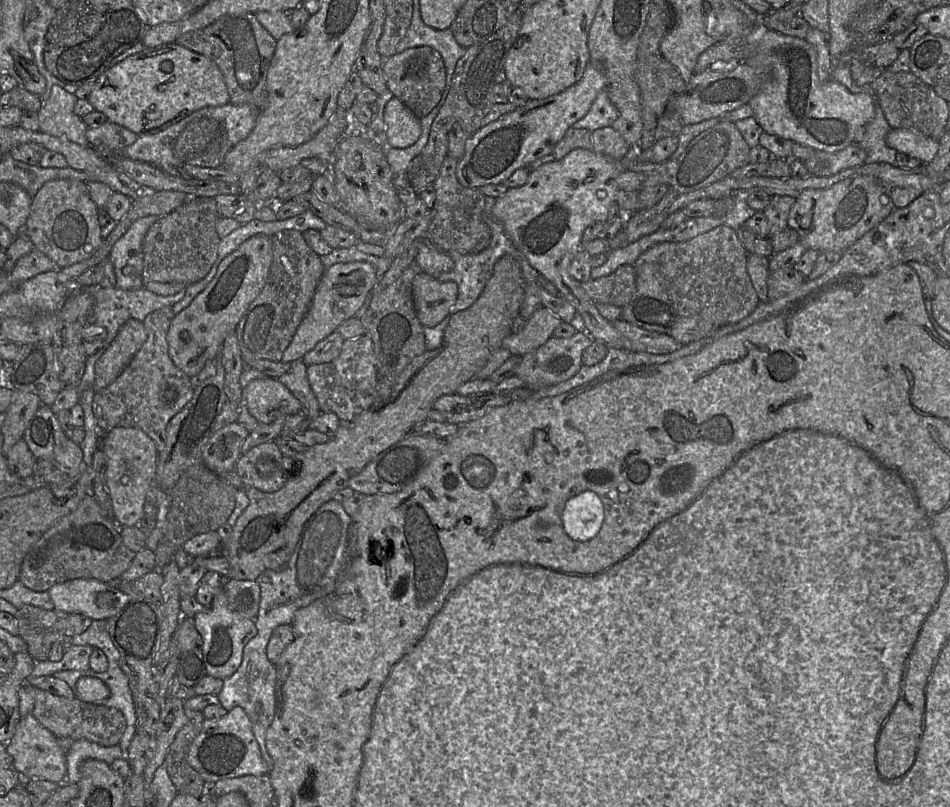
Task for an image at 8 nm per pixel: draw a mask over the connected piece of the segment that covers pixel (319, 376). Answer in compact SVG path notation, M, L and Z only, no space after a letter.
M367 334L345 340L339 356L334 361L310 365L306 372L321 413L335 413L342 423L349 423L359 414L373 407L376 389L376 356L372 340Z

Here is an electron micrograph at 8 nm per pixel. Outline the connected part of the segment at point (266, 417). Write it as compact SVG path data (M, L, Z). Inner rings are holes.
M271 377L251 381L243 389L243 404L258 422L265 424L302 412L299 400L278 379Z

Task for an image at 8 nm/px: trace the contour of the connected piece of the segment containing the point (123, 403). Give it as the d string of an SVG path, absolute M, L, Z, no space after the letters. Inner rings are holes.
M166 306L163 308L160 308L158 310L153 311L152 313L148 314L143 322L143 325L145 327L146 333L147 333L147 339L143 346L140 348L140 350L134 355L134 357L131 359L129 364L125 367L125 369L122 371L122 373L107 387L104 389L95 392L93 402L92 402L92 410L93 414L96 419L96 423L98 426L98 430L101 434L105 434L106 432L110 431L111 429L115 427L134 427L134 428L140 428L142 431L144 431L155 443L158 453L163 451L165 444L166 444L166 427L170 421L170 419L176 415L193 397L195 388L191 384L191 379L188 377L182 370L177 368L173 361L171 360L168 352L168 343L167 343L167 333L171 324L172 319L175 317L175 313L173 312L173 309L171 306Z

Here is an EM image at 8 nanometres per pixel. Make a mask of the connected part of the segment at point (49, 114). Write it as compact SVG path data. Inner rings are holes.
M53 85L49 98L38 111L39 131L81 146L88 146L88 126L74 113L78 98L58 85Z

